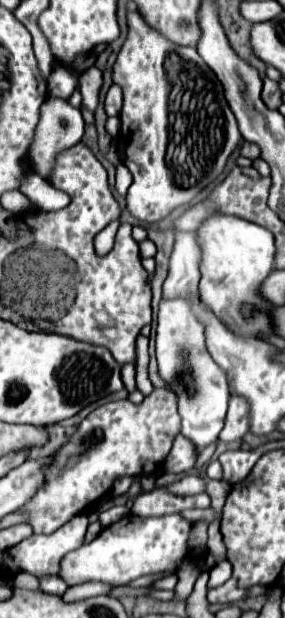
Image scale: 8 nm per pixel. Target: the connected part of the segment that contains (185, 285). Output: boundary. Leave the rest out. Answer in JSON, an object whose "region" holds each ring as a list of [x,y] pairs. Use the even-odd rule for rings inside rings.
{"region":[[[175,232],[175,246],[169,260],[169,274],[163,284],[163,296],[193,296],[201,280],[199,264],[201,246],[197,240],[197,232]]]}

